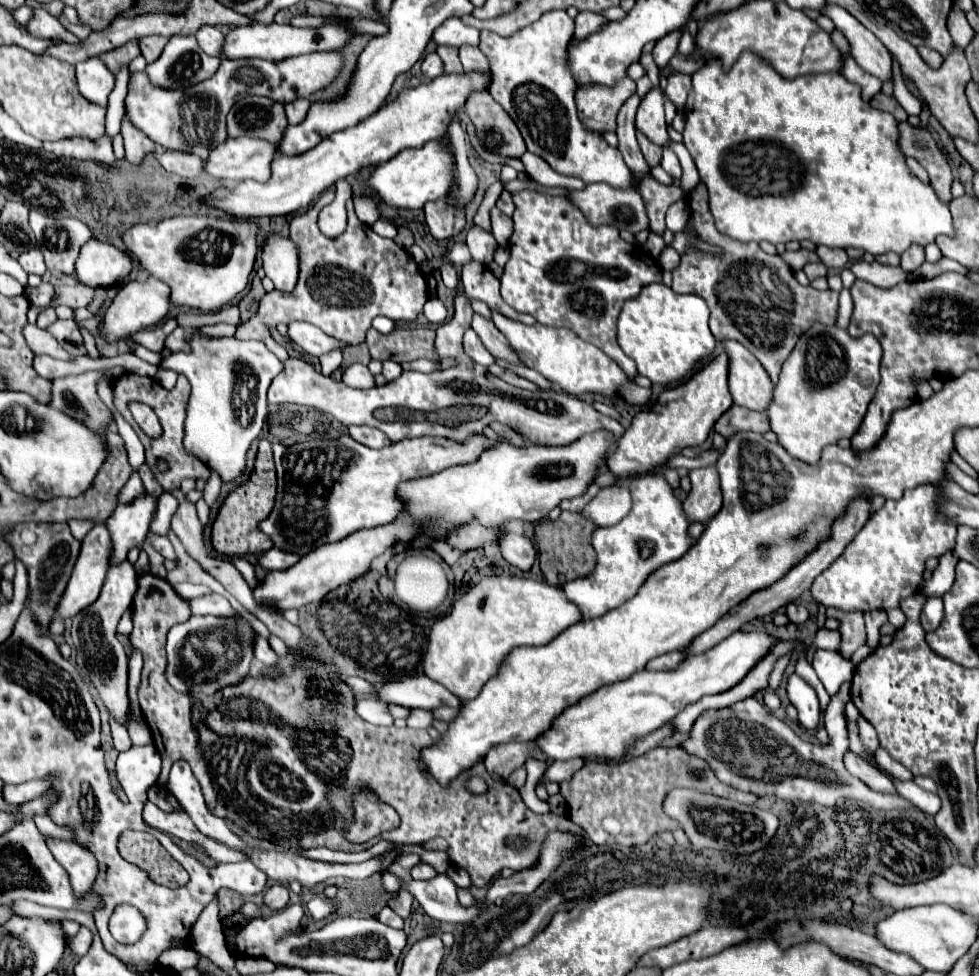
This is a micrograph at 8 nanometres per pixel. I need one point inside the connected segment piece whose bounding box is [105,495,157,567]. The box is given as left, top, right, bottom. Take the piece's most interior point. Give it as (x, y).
(127, 527)

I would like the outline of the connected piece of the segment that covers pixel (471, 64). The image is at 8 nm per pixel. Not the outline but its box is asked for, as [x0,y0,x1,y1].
[459,45,491,75]

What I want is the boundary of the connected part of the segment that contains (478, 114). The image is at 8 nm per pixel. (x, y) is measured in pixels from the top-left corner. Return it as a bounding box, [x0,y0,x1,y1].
[463,89,527,157]

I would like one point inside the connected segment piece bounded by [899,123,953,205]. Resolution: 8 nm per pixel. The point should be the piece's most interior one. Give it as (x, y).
(914, 141)

